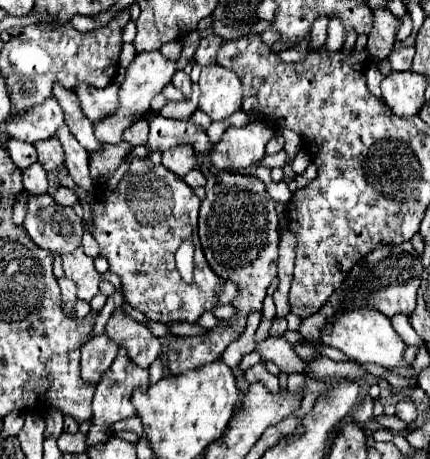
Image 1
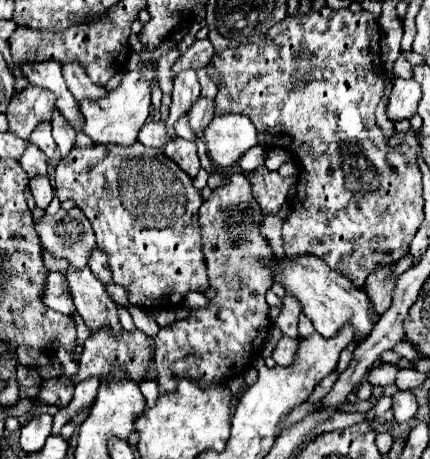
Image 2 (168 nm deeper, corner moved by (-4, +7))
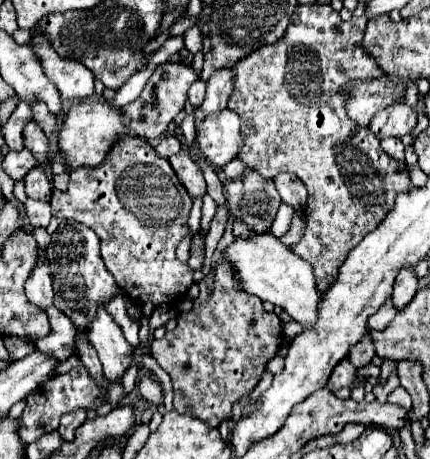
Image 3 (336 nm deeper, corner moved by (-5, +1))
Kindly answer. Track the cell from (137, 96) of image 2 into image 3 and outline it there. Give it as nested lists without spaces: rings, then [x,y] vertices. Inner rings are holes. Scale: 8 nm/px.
[[[78,100],[70,106],[70,110],[64,114],[60,132],[58,132],[58,148],[62,152],[66,172],[74,172],[78,168],[88,166],[100,166],[106,158],[110,146],[118,140],[120,132],[128,132],[128,128],[120,120],[120,110],[110,108],[104,100]]]

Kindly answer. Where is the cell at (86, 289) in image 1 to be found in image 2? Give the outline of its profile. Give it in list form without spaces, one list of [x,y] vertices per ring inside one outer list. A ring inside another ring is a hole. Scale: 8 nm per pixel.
[[[71,268],[67,270],[69,286],[73,292],[73,300],[77,306],[77,312],[83,316],[85,324],[95,332],[101,326],[111,326],[115,332],[121,330],[117,308],[111,296],[107,294],[105,286],[97,276],[93,276],[91,268]]]

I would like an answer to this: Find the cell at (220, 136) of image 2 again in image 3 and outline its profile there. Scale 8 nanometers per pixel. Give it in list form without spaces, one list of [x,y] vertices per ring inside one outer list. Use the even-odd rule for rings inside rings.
[[[222,110],[214,118],[204,118],[196,126],[196,144],[200,156],[208,160],[214,168],[222,168],[232,158],[236,158],[242,136],[240,136],[240,118],[232,110]]]

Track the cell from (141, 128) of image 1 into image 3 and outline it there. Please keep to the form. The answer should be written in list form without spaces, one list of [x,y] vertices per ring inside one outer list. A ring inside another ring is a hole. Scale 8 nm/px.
[[[162,136],[160,138],[160,144],[156,146],[156,152],[162,156],[162,158],[170,158],[170,156],[174,156],[174,154],[178,154],[182,150],[182,142],[180,142],[180,138],[176,138],[176,136]]]

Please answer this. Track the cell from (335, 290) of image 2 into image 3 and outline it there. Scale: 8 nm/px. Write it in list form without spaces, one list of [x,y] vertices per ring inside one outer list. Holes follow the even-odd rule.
[[[256,234],[252,238],[234,236],[234,242],[224,250],[224,258],[232,264],[234,280],[240,290],[260,298],[262,302],[268,300],[274,306],[284,308],[302,326],[316,322],[318,318],[316,306],[322,294],[316,290],[312,268],[306,260],[298,258],[290,248],[286,248],[276,236],[272,234]]]

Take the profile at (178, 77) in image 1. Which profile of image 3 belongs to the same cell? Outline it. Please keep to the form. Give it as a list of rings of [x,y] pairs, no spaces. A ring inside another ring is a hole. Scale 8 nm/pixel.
[[[198,78],[198,80],[190,86],[190,90],[188,90],[188,100],[190,100],[190,104],[192,104],[194,108],[198,108],[198,106],[202,104],[204,94],[206,94],[206,82],[202,82],[202,80]]]

